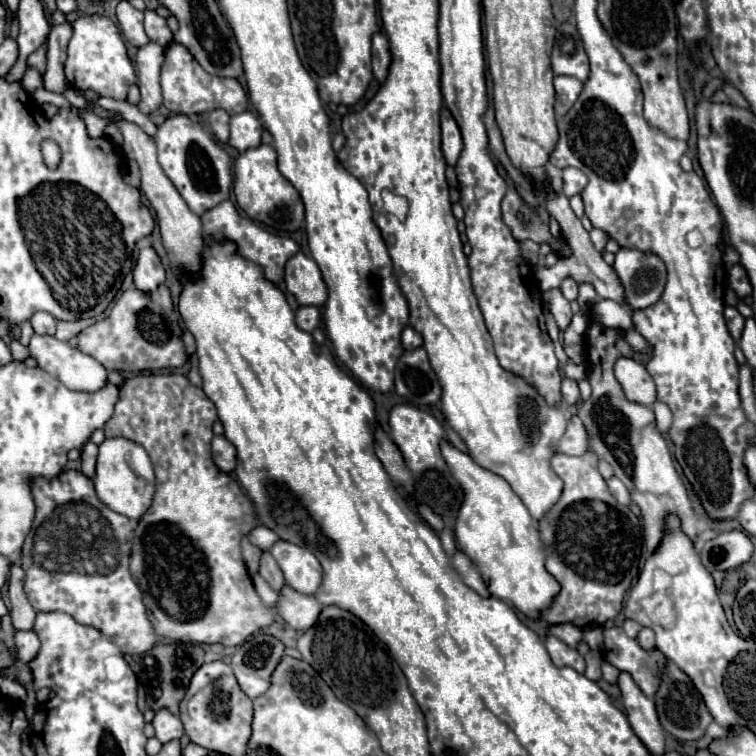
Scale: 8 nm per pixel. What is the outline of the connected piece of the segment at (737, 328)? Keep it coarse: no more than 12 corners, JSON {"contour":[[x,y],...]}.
{"contour":[[736,308],[724,310],[730,336],[738,342],[744,316]]}

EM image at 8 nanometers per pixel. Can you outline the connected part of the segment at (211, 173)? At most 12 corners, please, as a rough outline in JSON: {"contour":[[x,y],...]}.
{"contour":[[188,116],[156,134],[158,162],[202,216],[228,200],[230,156]]}

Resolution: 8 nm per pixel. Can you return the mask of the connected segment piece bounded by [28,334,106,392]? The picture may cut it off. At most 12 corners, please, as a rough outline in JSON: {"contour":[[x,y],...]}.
{"contour":[[34,334],[30,356],[70,390],[96,392],[106,370],[54,336]]}

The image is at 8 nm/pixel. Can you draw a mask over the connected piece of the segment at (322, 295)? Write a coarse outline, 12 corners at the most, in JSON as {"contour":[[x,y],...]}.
{"contour":[[302,252],[286,262],[284,284],[302,306],[324,306],[328,290]]}

